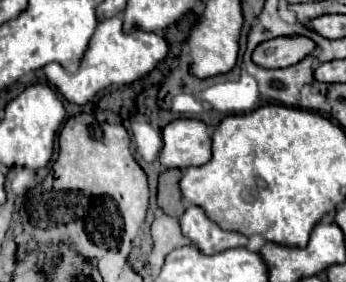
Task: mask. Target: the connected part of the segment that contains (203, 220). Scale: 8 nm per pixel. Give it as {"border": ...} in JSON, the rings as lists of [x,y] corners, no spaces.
{"border":[[[188,206],[184,216],[180,218],[182,234],[192,240],[192,244],[202,254],[218,254],[228,248],[246,248],[248,238],[238,232],[222,230],[218,224],[214,224],[202,208]]]}

